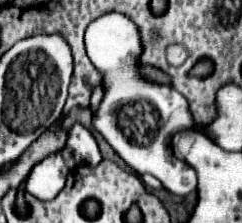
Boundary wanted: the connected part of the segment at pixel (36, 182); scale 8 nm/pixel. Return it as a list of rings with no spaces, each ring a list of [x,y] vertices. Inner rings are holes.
[[[53,153],[49,157],[45,157],[43,161],[39,161],[37,165],[33,165],[33,169],[29,171],[27,179],[25,179],[25,189],[37,197],[37,199],[53,199],[65,185],[65,177],[67,177],[67,167],[65,161],[61,157],[61,153]]]

